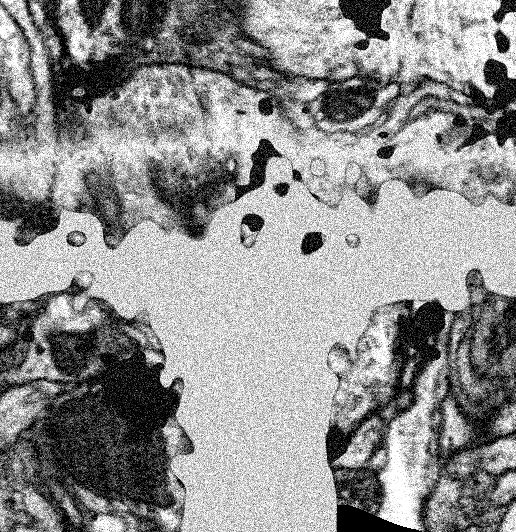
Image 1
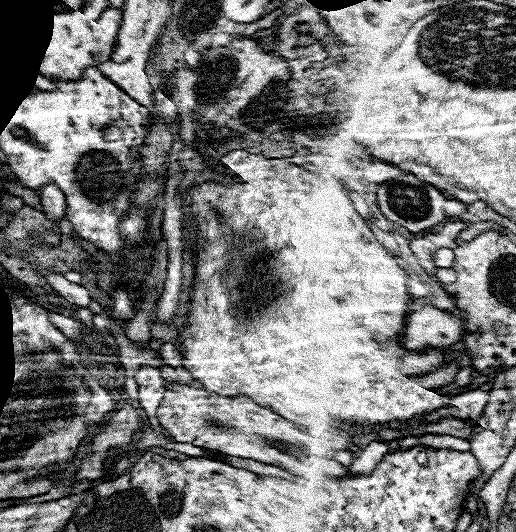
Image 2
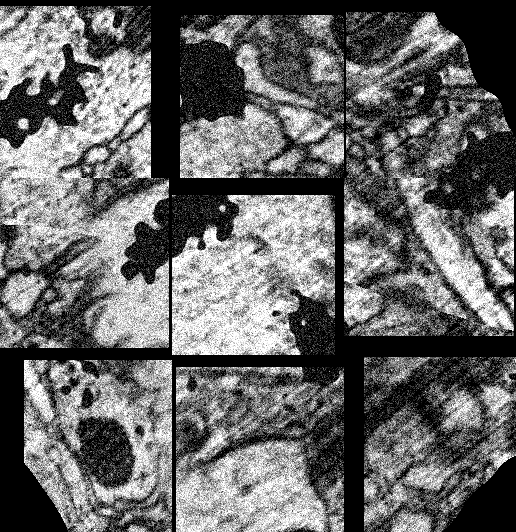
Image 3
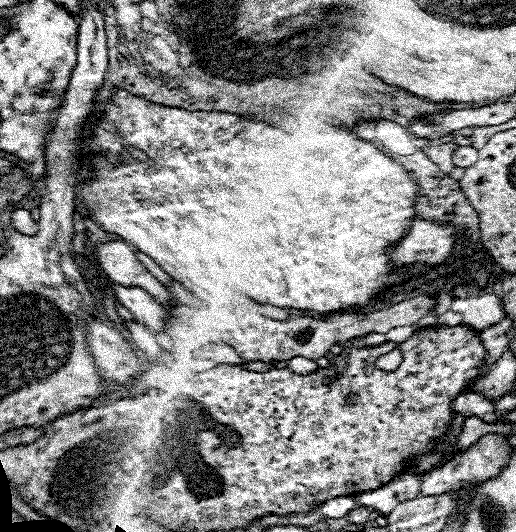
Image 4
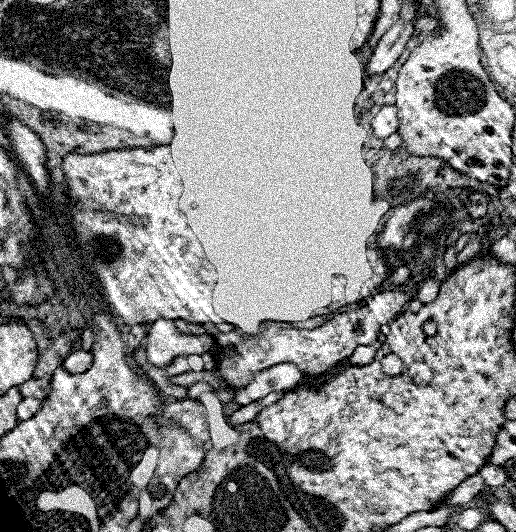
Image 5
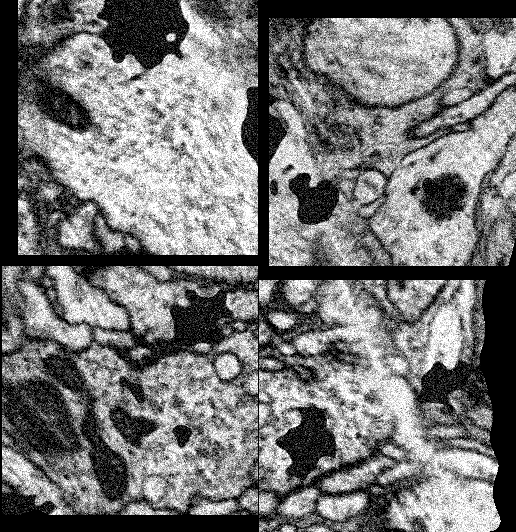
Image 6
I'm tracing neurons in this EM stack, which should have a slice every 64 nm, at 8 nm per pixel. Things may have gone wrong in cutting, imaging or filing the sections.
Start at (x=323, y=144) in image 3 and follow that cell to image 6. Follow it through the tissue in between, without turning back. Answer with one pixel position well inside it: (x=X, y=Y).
(x=76, y=229)

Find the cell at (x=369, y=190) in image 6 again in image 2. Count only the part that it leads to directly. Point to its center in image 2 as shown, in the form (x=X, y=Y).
(x=446, y=257)

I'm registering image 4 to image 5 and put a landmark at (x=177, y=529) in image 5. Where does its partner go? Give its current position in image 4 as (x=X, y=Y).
(x=26, y=460)

